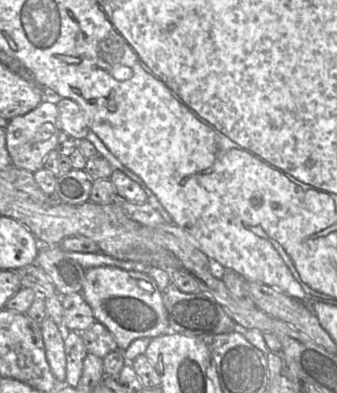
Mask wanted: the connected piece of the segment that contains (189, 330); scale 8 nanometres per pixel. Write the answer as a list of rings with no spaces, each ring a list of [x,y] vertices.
[[[149,267],[147,274],[156,282],[167,311],[169,331],[185,336],[207,336],[231,333],[236,322],[209,293],[184,293],[172,282],[168,271],[159,267]]]

